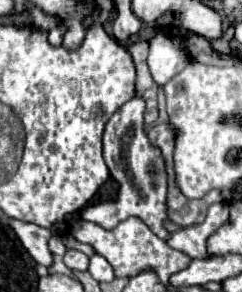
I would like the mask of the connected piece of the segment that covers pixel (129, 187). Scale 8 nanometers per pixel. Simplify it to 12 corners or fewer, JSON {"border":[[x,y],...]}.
{"border":[[144,99],[106,123],[104,161],[118,195],[80,209],[106,229],[128,217],[160,239],[164,159],[144,131]]}

